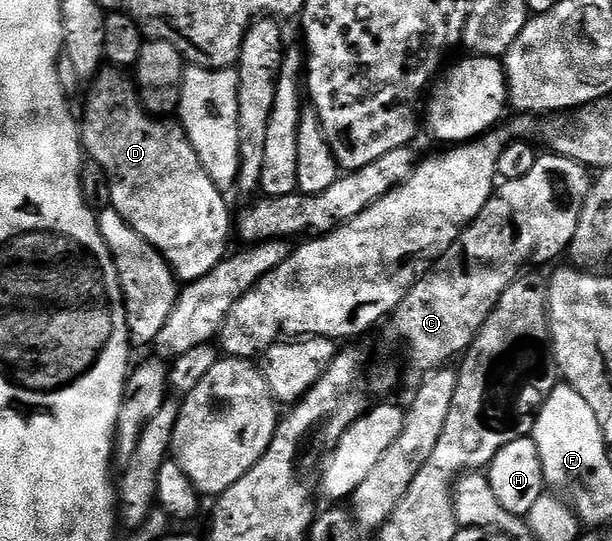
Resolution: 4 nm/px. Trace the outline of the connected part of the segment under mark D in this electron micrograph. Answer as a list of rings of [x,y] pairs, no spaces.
[[[105,66],[96,74],[87,91],[80,137],[83,150],[92,154],[89,155],[91,162],[102,165],[106,173],[112,198],[110,206],[142,238],[150,241],[154,249],[158,249],[181,284],[187,285],[206,277],[206,273],[213,271],[226,258],[228,235],[230,239],[234,231],[234,215],[231,210],[228,212],[225,192],[216,187],[206,169],[202,169],[202,161],[198,161],[198,153],[194,153],[194,145],[183,126],[179,122],[148,114],[133,76],[127,70]]]

